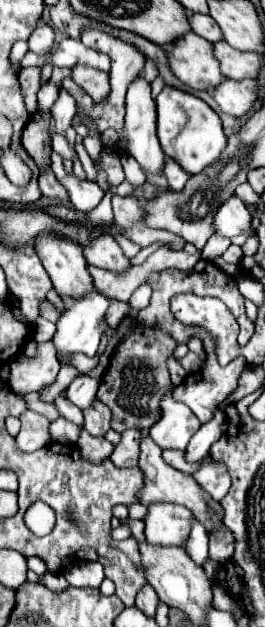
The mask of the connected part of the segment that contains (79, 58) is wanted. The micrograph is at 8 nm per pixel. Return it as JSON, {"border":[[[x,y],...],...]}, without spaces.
{"border":[[[63,39],[57,47],[55,45],[51,47],[49,57],[39,57],[29,51],[21,63],[23,67],[33,67],[33,65],[43,67],[45,63],[53,63],[57,67],[69,67],[69,69],[73,69],[75,65],[89,65],[99,71],[109,71],[111,67],[111,59],[105,53],[85,47],[79,39]]]}

